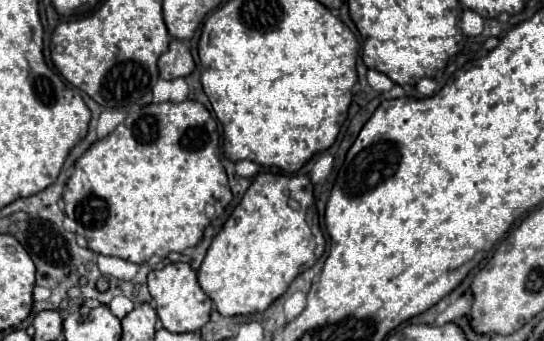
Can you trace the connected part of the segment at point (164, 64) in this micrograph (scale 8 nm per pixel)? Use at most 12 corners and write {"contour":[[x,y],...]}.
{"contour":[[172,39],[158,61],[162,79],[176,79],[194,71],[188,45]]}

